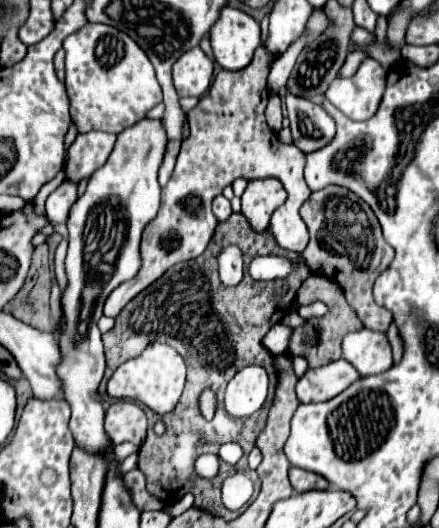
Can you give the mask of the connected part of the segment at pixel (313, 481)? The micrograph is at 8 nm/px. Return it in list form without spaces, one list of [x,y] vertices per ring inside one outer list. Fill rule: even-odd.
[[[299,467],[289,469],[289,481],[297,493],[311,491],[311,489],[329,489],[329,483],[325,477],[305,471],[305,469],[299,469]]]

